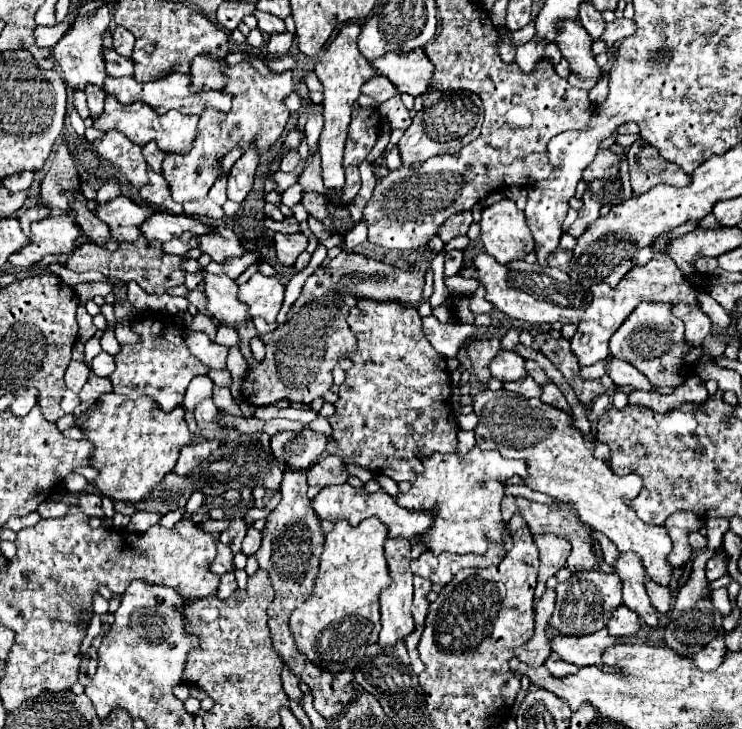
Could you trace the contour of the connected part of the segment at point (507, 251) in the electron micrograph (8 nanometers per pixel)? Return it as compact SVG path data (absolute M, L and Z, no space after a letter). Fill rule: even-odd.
M503 199L481 213L481 241L485 251L499 263L525 259L533 251L525 215L511 199Z

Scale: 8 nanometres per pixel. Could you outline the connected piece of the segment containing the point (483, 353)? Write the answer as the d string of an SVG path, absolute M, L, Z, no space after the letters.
M489 339L489 341L477 341L471 349L469 349L469 357L473 363L473 371L477 375L477 379L487 385L487 381L491 379L489 373L489 363L493 361L493 357L499 353L499 339Z

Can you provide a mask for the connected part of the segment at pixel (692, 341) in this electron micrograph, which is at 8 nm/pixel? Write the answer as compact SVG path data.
M663 233L653 241L653 257L647 265L635 265L617 287L609 287L605 283L593 285L593 301L591 307L585 311L585 317L581 319L581 325L577 327L577 333L571 337L571 349L579 357L581 365L593 365L609 355L609 339L613 333L621 327L621 323L633 313L633 309L643 301L663 301L673 305L673 315L685 323L685 341L693 347L701 347L703 339L711 331L711 317L703 313L699 295L703 291L701 285L691 283L683 271L677 267L677 263L669 257L667 245L673 241L671 233Z

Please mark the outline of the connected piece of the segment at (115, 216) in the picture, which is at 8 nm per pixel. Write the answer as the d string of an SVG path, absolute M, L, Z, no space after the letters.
M123 195L95 209L95 215L109 225L111 239L119 239L119 241L139 239L143 235L141 225L155 213L157 209L149 205L139 205Z

